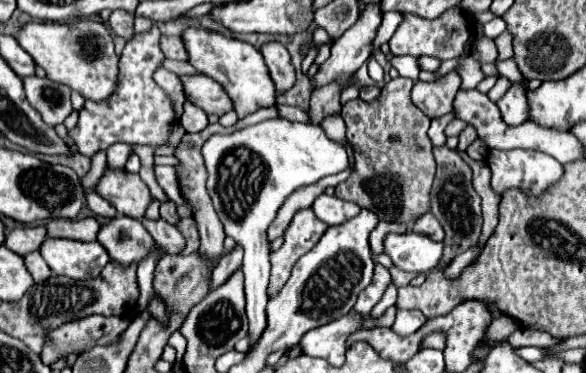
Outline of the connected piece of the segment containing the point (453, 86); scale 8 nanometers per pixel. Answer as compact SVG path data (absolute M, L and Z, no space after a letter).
M452 70L436 82L416 82L412 88L412 102L430 118L440 118L452 110L454 96L460 88L460 78Z

